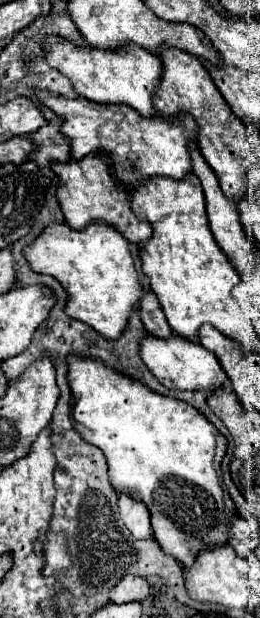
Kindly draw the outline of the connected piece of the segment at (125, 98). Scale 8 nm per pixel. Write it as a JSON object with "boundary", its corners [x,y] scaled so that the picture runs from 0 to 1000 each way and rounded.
{"boundary":[[[223,60],[177,63],[177,79],[185,79],[177,95],[208,112],[223,112],[238,121],[254,121],[285,134],[285,144],[315,157],[331,157],[338,163],[362,163],[362,167],[400,167],[400,170],[492,170],[492,173],[523,176],[546,189],[600,186],[592,150],[608,147],[623,118],[631,118],[615,92],[562,89],[562,83],[531,83],[531,76],[500,76],[500,83],[377,83],[362,76],[285,76],[269,70],[208,70],[208,63],[223,63]]]}

